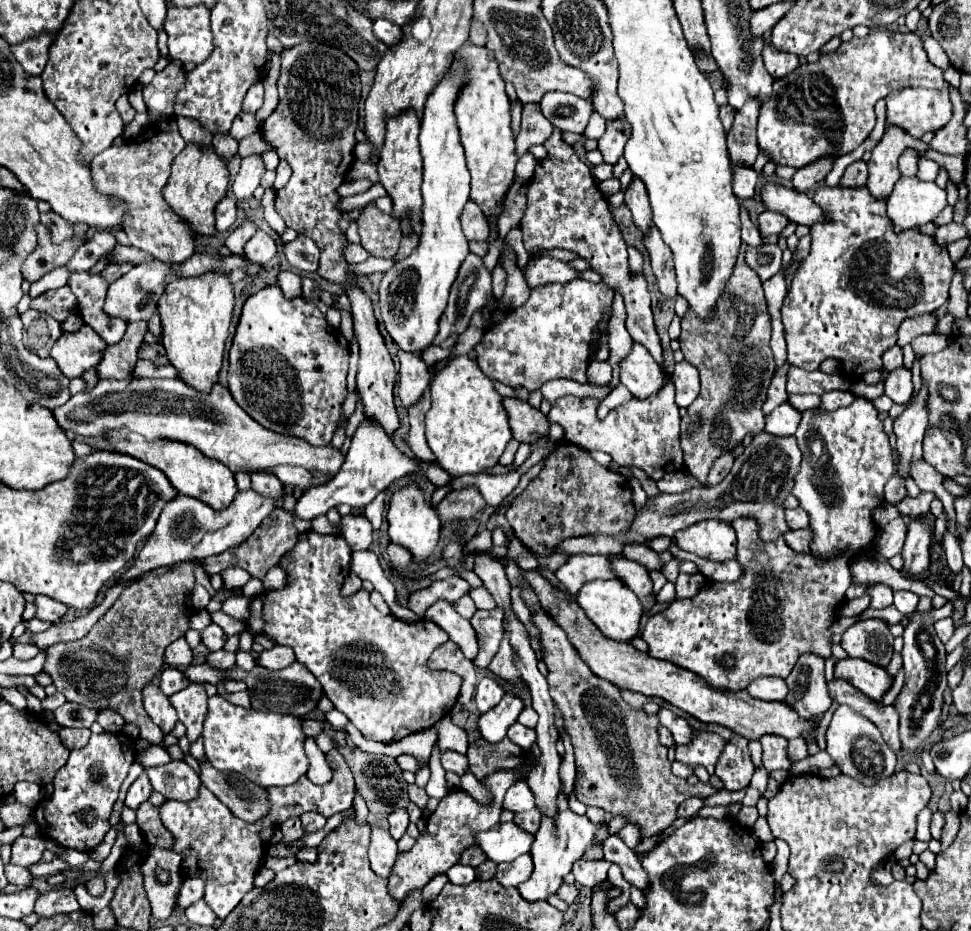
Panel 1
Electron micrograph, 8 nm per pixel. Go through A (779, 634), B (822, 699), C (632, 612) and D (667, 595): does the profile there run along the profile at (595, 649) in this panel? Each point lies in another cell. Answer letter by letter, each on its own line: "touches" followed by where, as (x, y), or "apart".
A: touches (693, 673)
B: touches (798, 712)
C: touches (596, 625)
D: apart

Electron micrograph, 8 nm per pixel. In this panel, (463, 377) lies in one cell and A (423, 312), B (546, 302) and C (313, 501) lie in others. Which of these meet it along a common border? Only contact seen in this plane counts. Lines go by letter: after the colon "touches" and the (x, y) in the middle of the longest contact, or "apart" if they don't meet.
A: apart
B: touches (481, 368)
C: touches (444, 469)

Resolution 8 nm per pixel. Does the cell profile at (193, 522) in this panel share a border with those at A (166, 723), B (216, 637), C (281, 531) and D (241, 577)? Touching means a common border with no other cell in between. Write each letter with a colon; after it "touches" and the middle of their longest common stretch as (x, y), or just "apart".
A: apart
B: apart
C: touches (247, 536)
D: apart

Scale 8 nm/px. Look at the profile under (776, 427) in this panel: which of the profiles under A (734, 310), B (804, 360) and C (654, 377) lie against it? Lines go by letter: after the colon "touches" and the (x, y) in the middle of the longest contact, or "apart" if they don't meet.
A: touches (765, 422)
B: apart
C: apart

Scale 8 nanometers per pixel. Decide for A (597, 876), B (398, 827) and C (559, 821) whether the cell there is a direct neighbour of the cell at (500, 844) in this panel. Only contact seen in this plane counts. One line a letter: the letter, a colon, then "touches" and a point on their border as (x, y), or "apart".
A: apart
B: apart
C: touches (532, 843)

